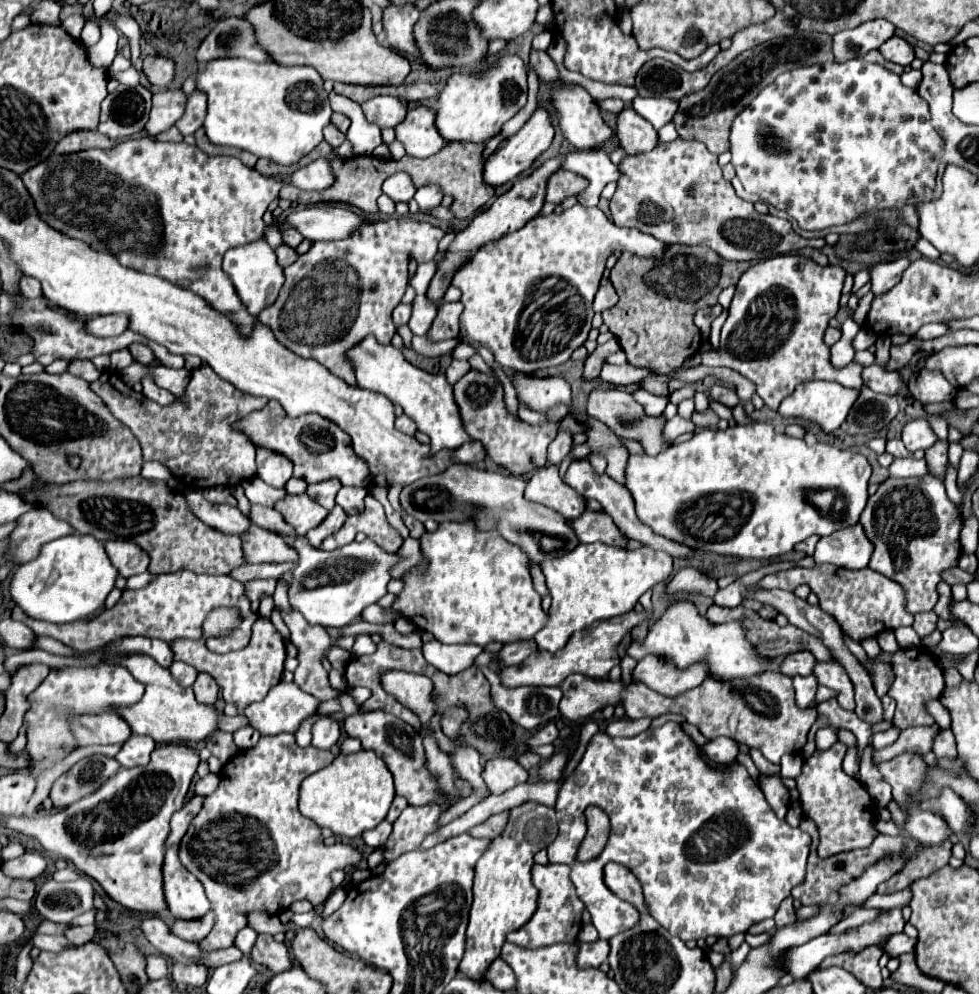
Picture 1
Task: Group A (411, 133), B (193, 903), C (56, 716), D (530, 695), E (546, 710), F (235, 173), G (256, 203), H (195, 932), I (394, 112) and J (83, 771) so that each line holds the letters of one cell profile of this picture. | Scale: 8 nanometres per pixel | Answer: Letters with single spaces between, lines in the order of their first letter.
A
B
C
D E
F G
H
I
J

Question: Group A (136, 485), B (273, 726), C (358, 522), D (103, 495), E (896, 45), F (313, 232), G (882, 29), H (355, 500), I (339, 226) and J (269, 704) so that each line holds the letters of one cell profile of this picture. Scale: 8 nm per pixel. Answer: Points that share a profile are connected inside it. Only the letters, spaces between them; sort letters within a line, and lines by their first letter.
A D
B J
C
E
F I
G
H

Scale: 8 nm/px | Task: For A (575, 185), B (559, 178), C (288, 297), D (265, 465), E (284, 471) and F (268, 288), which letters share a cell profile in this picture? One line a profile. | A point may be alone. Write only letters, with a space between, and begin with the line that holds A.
A B
C
D E
F

